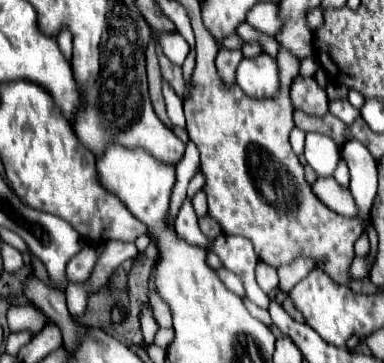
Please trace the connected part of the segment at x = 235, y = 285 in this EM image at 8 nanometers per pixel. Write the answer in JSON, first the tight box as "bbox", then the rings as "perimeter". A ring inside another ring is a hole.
{"bbox":[216,268,244,296],"perimeter":[[[220,268],[220,270],[216,270],[216,274],[218,274],[218,278],[224,282],[224,286],[226,286],[228,290],[232,290],[232,292],[238,294],[238,296],[244,296],[242,280],[240,280],[234,272],[230,272],[230,270],[226,270],[226,268]]]}

